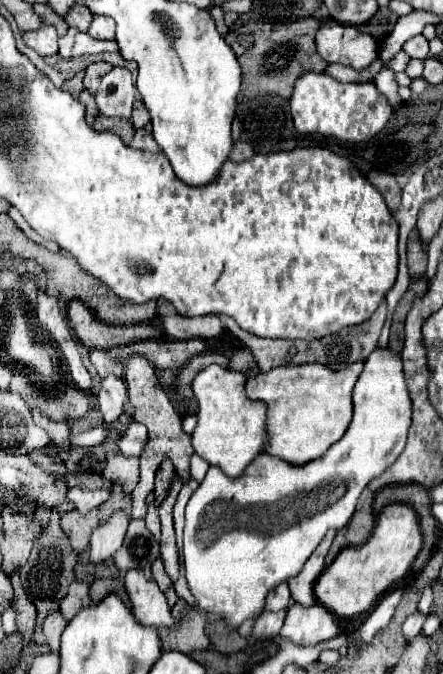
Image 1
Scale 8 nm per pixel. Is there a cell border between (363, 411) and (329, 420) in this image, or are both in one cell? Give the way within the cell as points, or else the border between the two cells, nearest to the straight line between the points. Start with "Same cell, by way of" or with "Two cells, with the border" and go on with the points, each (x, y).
Two cells, with the border (299, 466), (319, 458), (334, 442), (338, 442), (346, 433), (352, 421), (353, 389), (362, 373), (364, 361)

